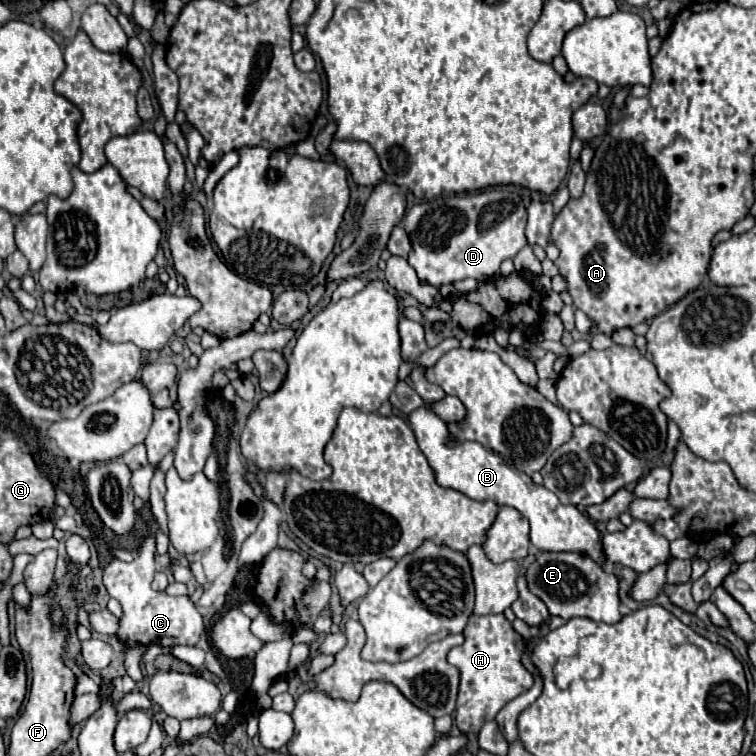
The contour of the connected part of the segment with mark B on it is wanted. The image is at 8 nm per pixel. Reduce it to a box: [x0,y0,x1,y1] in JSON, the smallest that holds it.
[409,407,603,565]

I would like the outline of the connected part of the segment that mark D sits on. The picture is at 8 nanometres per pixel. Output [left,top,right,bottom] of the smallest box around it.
[403,189,527,285]

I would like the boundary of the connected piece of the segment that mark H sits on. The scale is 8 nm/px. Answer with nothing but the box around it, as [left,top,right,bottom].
[447,613,533,733]

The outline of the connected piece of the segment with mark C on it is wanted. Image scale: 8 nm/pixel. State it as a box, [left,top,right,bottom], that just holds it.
[103,535,205,649]

